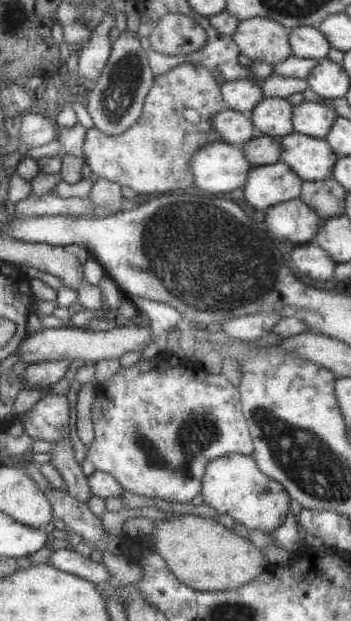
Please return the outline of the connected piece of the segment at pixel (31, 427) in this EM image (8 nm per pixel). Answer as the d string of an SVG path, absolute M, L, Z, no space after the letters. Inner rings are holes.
M46 394L23 417L24 433L35 440L53 444L68 436L69 406L65 396Z

